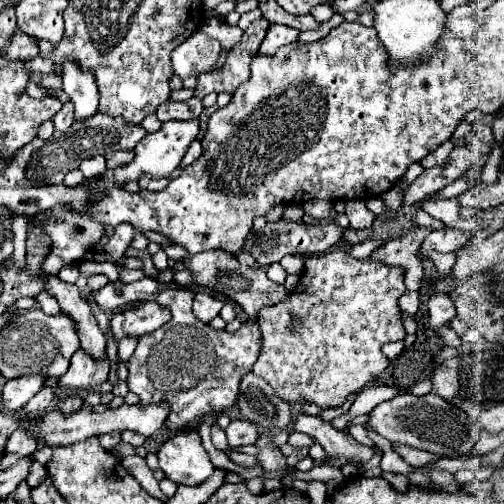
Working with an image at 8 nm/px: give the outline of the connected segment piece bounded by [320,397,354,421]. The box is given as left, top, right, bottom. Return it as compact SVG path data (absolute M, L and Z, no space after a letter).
M348 397L348 399L346 399L346 403L344 403L342 407L325 409L321 412L320 417L325 421L331 421L335 417L342 415L342 413L346 413L346 411L350 409L352 401L354 401L354 397Z

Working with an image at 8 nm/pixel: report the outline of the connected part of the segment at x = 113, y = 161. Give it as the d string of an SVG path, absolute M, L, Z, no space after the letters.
M110 151L106 153L106 161L108 167L118 167L118 165L126 165L130 163L134 157L134 151Z

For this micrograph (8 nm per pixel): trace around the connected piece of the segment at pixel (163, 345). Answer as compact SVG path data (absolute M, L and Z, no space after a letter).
M166 287L160 291L156 301L170 309L172 319L154 333L140 337L136 351L128 361L130 391L136 393L144 405L160 405L160 401L164 401L170 407L166 417L166 427L170 431L192 427L208 413L230 409L236 401L242 375L252 369L262 347L256 319L248 319L234 333L216 331L192 313L192 297L194 291L184 287Z

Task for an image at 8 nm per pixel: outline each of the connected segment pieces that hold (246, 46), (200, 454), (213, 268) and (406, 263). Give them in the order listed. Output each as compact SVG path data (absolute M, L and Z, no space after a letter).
M258 19L254 23L250 23L250 27L244 31L242 41L230 49L224 67L214 69L210 73L204 73L198 77L194 95L198 97L206 97L208 93L234 93L236 87L244 81L248 81L250 77L250 61L252 57L258 53L258 47L268 31L268 19Z
M186 429L168 439L160 447L158 459L166 477L178 485L200 485L216 471L196 429Z
M204 251L204 253L198 253L198 255L188 255L184 259L184 263L186 263L186 269L196 273L196 283L198 285L204 285L212 291L224 293L234 303L240 303L248 317L256 317L256 313L262 305L276 305L276 303L286 301L290 297L290 291L284 285L270 281L262 267L260 269L244 267L244 265L238 263L236 255L232 255L232 253Z
M416 227L414 231L408 231L406 235L402 235L396 241L388 241L382 247L378 247L370 259L374 261L382 261L386 265L396 265L396 267L404 267L408 271L408 291L418 291L422 277L424 277L424 267L418 259L418 249L420 243L424 241L424 237L428 235L430 229L426 227Z

